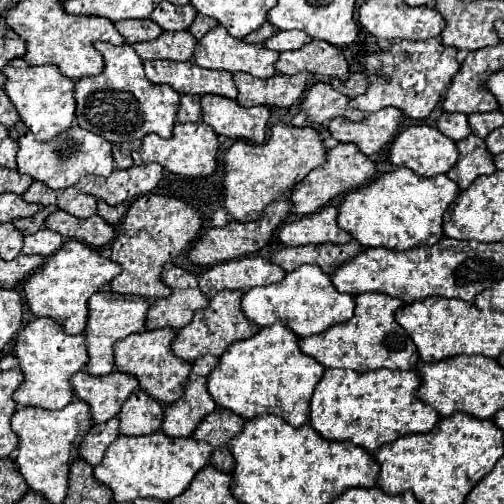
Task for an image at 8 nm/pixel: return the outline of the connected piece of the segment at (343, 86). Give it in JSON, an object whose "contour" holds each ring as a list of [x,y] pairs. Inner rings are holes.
{"contour":[[[356,72],[356,74],[352,74],[346,82],[332,78],[330,84],[332,84],[334,88],[338,88],[338,92],[342,92],[342,94],[346,94],[346,96],[350,96],[350,98],[356,98],[356,96],[364,94],[364,90],[368,90],[368,76],[366,76],[364,72]]]}

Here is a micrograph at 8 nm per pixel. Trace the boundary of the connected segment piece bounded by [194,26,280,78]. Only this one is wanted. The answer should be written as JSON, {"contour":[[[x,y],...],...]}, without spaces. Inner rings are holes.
{"contour":[[[216,26],[210,30],[198,44],[194,52],[194,62],[196,64],[228,64],[228,66],[218,66],[220,70],[230,70],[230,72],[250,72],[256,78],[272,78],[276,74],[276,60],[278,52],[268,50],[264,44],[246,44],[244,40],[232,38],[224,26]]]}

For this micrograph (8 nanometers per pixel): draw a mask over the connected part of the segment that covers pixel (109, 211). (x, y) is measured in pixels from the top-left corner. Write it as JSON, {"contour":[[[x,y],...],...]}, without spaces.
{"contour":[[[98,200],[98,216],[108,224],[118,224],[124,218],[124,206],[108,206],[104,200]]]}

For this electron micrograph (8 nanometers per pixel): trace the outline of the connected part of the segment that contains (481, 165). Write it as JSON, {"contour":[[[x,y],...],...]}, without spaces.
{"contour":[[[470,134],[468,138],[458,142],[458,150],[460,158],[456,166],[446,172],[446,176],[454,180],[460,186],[460,190],[466,190],[476,180],[476,176],[496,172],[496,166],[492,162],[494,154],[488,154],[488,148],[484,146],[482,138]]]}

